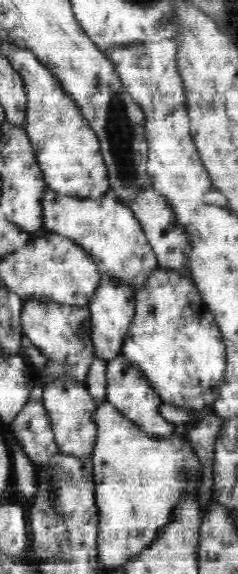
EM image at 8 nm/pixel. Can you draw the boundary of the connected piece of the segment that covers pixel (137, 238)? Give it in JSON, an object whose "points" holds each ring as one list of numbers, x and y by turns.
{"points":[[47,187,43,196,44,228,50,233,74,239,97,260,101,274,125,282,132,291,142,289,146,279,159,267,156,254,133,211,111,193,98,199,72,198,56,194]]}

